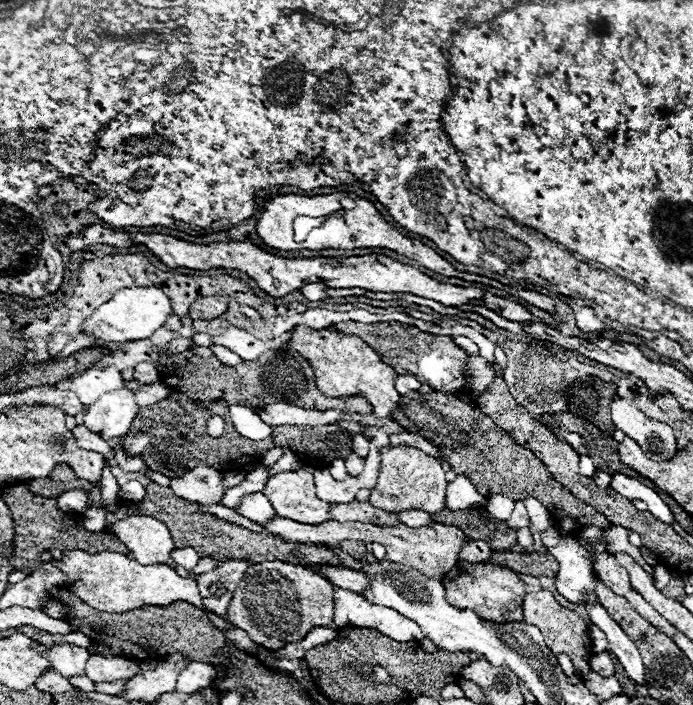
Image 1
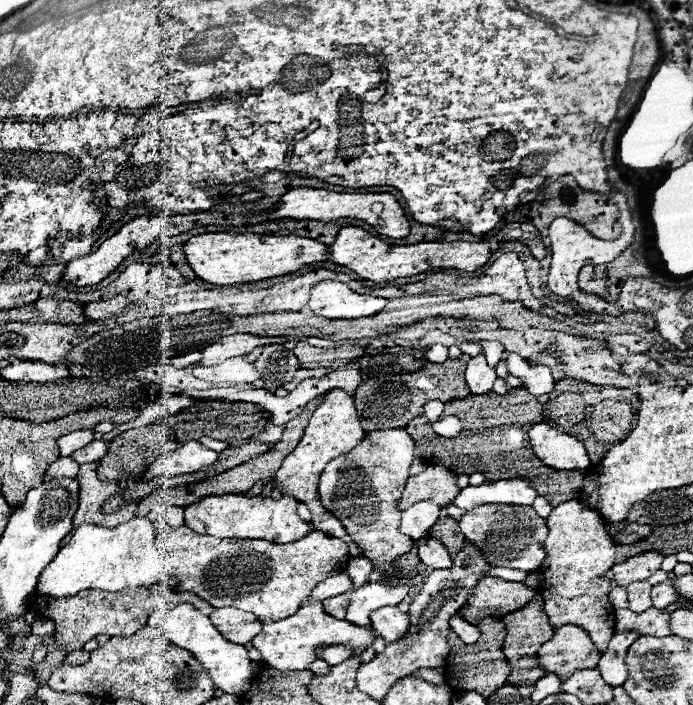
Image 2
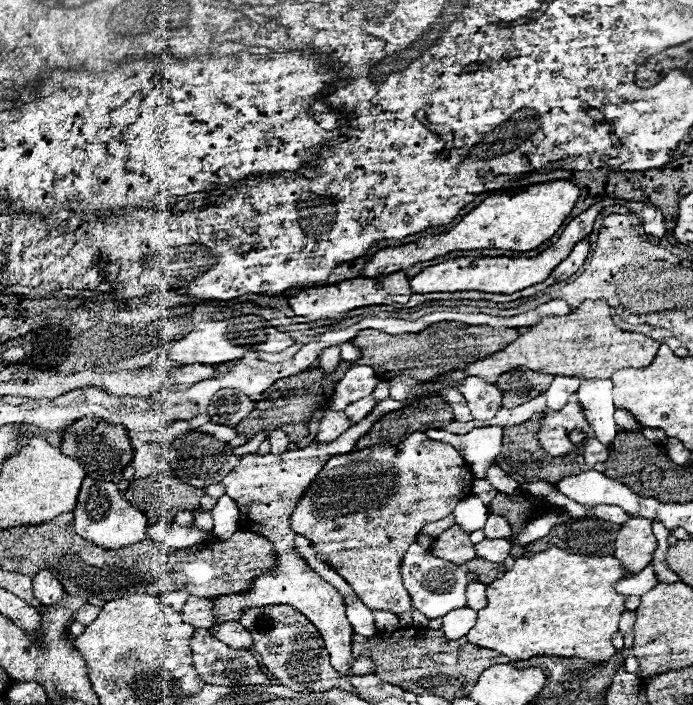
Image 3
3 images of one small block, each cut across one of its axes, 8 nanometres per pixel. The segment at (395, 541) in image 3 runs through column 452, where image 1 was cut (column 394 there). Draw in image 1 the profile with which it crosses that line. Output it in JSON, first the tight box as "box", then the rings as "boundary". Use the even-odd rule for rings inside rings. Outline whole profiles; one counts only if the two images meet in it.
{"box":[370,446,446,514],"boundary":[[[400,446],[400,448],[386,448],[382,450],[382,462],[380,462],[380,476],[376,486],[370,490],[370,504],[376,508],[382,508],[386,512],[400,512],[410,508],[426,510],[428,514],[436,514],[444,508],[446,502],[446,472],[442,464],[424,454],[418,448]]]}

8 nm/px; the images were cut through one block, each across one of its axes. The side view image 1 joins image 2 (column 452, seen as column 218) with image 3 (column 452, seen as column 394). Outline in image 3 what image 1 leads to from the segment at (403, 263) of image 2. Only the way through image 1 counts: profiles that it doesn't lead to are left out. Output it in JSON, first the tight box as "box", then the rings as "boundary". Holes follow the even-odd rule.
{"box":[410,202,600,294],"boundary":[[[600,202],[594,204],[592,208],[588,208],[586,212],[578,214],[562,232],[562,236],[558,238],[558,242],[554,246],[550,246],[548,250],[544,250],[542,254],[534,256],[534,258],[506,258],[506,256],[496,256],[496,258],[456,258],[456,260],[448,260],[430,268],[424,268],[418,276],[414,276],[410,280],[412,292],[414,294],[432,294],[432,292],[466,292],[466,290],[476,290],[476,292],[492,292],[492,294],[514,294],[518,290],[524,290],[528,286],[540,284],[544,282],[552,270],[564,260],[568,258],[568,254],[572,252],[572,246],[580,240],[584,240],[592,228],[594,228],[594,220],[600,214]]]}

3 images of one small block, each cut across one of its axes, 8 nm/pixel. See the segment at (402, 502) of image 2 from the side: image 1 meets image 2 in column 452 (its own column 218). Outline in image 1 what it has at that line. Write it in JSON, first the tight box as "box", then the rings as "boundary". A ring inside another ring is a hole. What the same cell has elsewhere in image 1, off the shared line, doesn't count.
{"box":[170,466,224,504],"boundary":[[[200,466],[182,478],[172,478],[170,488],[178,498],[200,504],[216,504],[224,494],[220,472],[212,470],[210,466]]]}

